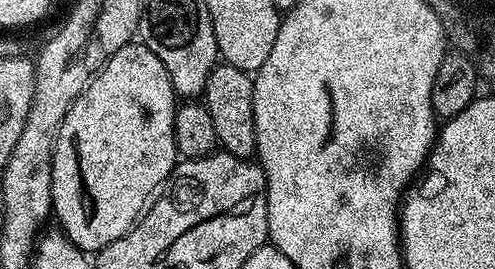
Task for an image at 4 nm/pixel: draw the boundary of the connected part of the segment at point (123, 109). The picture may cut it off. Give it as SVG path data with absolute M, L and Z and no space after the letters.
M132 40L126 46L122 46L115 55L103 65L102 70L92 78L91 82L83 91L81 96L69 108L69 112L63 121L65 125L71 126L75 134L79 134L79 154L83 154L83 174L87 174L87 186L91 186L91 198L95 198L95 222L83 230L83 234L75 234L75 245L84 252L98 252L104 250L113 240L125 236L136 222L143 217L149 203L164 189L165 183L170 179L177 165L177 151L175 148L175 112L177 109L177 95L173 84L169 80L169 72L165 72L165 64L153 56L153 52L148 46L144 46L142 41Z

